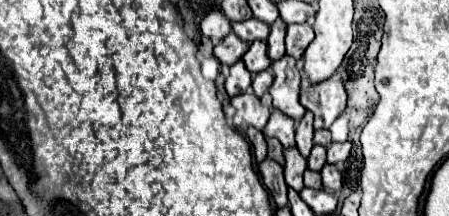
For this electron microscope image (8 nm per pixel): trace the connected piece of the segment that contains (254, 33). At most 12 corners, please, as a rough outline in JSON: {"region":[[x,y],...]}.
{"region":[[258,19],[234,23],[234,33],[252,43],[266,41],[270,25]]}

